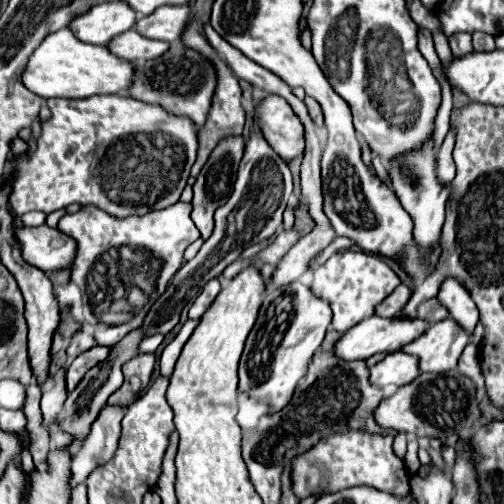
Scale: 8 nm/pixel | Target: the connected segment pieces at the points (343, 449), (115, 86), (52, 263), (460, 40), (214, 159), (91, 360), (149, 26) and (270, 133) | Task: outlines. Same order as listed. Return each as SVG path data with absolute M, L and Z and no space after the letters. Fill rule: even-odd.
M344 432L320 440L318 446L298 456L292 462L292 482L294 492L302 500L312 494L326 494L334 490L344 490L352 486L374 486L378 490L388 490L390 494L406 496L410 494L408 474L404 462L392 452L392 436L368 434L368 432Z
M68 28L52 32L32 52L22 74L24 86L42 98L88 98L94 94L126 94L132 84L132 64L110 54L106 46L80 42Z
M46 224L28 228L16 226L14 238L22 248L22 258L48 274L48 270L58 270L60 266L72 268L72 254L76 254L76 244L58 228Z
M454 34L450 38L450 48L454 56L464 56L468 52L472 52L472 34Z
M226 136L222 138L216 148L212 150L212 154L208 156L208 162L202 166L196 182L194 182L194 200L192 200L192 220L196 224L196 228L200 230L202 238L206 240L210 234L212 234L212 228L214 228L214 212L218 206L222 206L230 194L232 194L232 186L236 182L236 170L238 170L238 164L244 156L244 136Z
M92 346L90 350L82 352L82 354L70 364L66 378L68 378L68 384L72 384L72 390L78 386L78 382L84 378L84 374L86 374L92 366L104 362L104 360L110 356L108 350L110 350L108 346Z
M160 6L148 16L138 18L136 32L148 38L164 38L166 42L180 40L184 26L190 22L190 6Z
M266 96L258 102L254 110L254 120L264 134L264 140L272 146L272 150L284 158L292 160L302 156L304 152L304 138L302 126L288 102L280 96Z

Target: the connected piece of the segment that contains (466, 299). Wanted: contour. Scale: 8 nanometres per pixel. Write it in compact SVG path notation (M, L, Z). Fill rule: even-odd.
M456 278L444 280L444 286L440 288L440 302L450 312L450 318L454 318L460 324L460 328L468 332L468 336L472 336L480 320L480 314L478 314L474 300L464 290L464 286L456 282Z

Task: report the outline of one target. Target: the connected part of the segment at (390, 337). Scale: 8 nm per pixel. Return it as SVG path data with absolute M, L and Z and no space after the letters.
M372 316L366 318L364 322L358 322L356 326L352 326L352 330L344 332L340 336L340 340L334 344L332 354L338 360L366 360L378 352L396 352L400 350L404 344L412 342L414 338L418 338L424 330L426 330L426 322L424 320L410 320L410 318L380 318L380 316Z

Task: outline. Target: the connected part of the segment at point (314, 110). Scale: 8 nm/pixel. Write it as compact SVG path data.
M306 96L306 106L308 106L308 112L310 112L310 118L314 120L314 124L318 126L318 128L324 128L324 118L322 118L322 110L320 110L320 104L314 100L314 98L310 98L310 96Z

